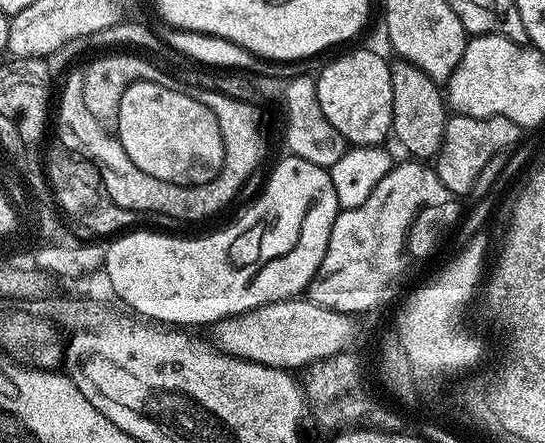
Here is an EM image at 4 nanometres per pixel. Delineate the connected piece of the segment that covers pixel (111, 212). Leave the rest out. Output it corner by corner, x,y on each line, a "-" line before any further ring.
62,146
55,149
47,156
47,168
45,168
46,181
49,191
57,205
58,211
63,216
67,215
75,224
80,224
87,232
92,232
92,237
114,237
116,234
126,233
134,229
140,213
133,210
125,210
125,206
117,206
113,198
109,198
109,190
105,190
103,175
99,173
99,165
92,160
86,160
84,156
76,156
74,152

